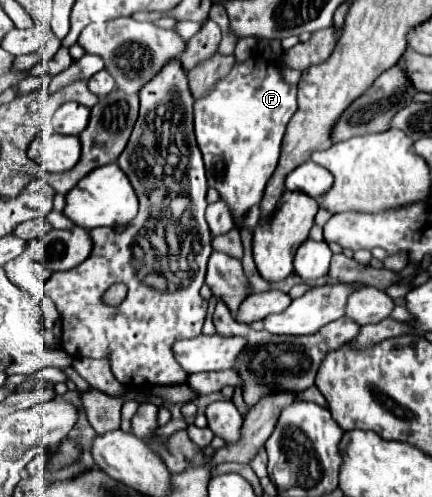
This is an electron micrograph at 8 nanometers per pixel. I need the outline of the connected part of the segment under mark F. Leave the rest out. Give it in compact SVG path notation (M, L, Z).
M252 56L236 64L206 98L194 104L196 142L204 156L208 186L216 188L220 198L230 204L238 230L244 226L248 210L262 200L266 182L276 170L286 126L298 108L296 90L284 82L274 64L256 62Z

